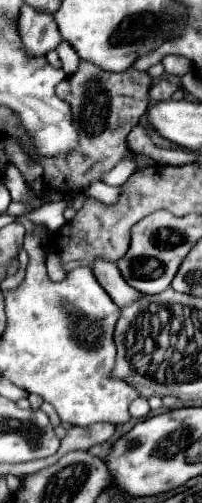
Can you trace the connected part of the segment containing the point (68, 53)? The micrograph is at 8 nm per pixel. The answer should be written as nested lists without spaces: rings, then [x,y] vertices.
[[[63,41],[55,51],[59,53],[59,57],[61,57],[61,61],[63,61],[63,71],[65,71],[67,75],[73,75],[73,73],[77,71],[77,65],[79,65],[79,55],[77,55],[77,51],[75,51],[75,49],[71,47],[71,43],[67,43],[67,41]]]

